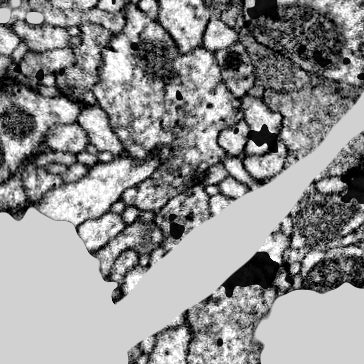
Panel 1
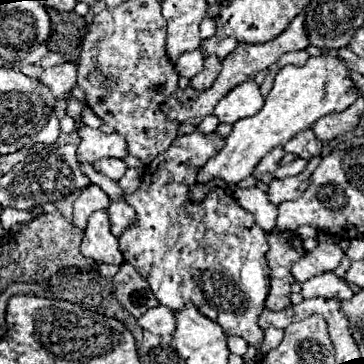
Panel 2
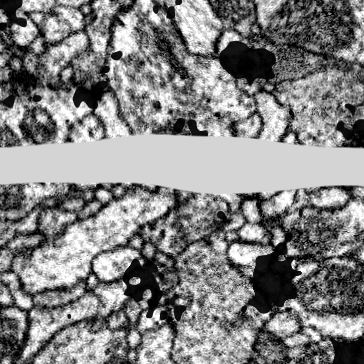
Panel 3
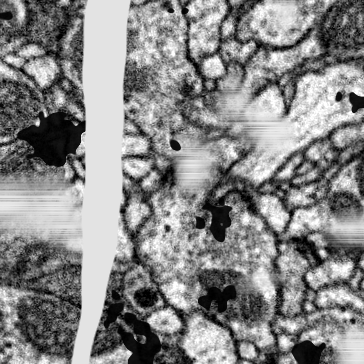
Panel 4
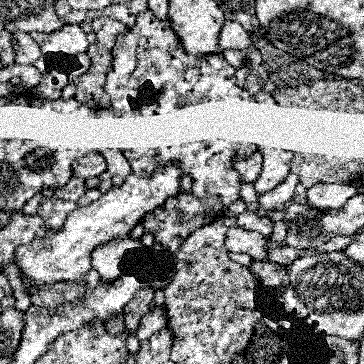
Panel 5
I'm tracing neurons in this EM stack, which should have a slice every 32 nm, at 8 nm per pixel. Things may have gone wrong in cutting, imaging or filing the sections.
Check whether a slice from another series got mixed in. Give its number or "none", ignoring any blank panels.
none

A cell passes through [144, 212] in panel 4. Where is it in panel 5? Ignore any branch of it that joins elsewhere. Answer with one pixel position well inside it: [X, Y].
[250, 167]

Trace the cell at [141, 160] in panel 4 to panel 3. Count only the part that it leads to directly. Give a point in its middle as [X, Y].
[251, 234]

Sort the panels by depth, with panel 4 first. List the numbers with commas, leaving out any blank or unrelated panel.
4, 2, 1, 3, 5

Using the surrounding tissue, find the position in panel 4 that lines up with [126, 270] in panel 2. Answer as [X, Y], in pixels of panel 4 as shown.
[135, 268]

